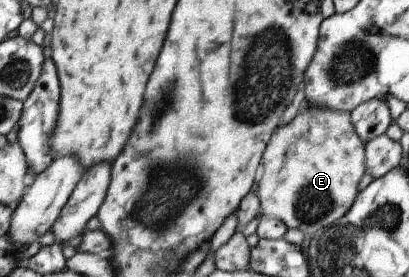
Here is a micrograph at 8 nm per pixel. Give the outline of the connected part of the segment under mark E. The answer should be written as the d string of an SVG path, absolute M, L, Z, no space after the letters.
M302 104L289 123L278 126L278 130L274 131L263 154L263 173L257 186L262 215L279 218L290 228L297 228L312 237L319 236L322 230L340 221L353 208L360 194L360 180L366 174L365 158L365 140L355 129L352 113Z

